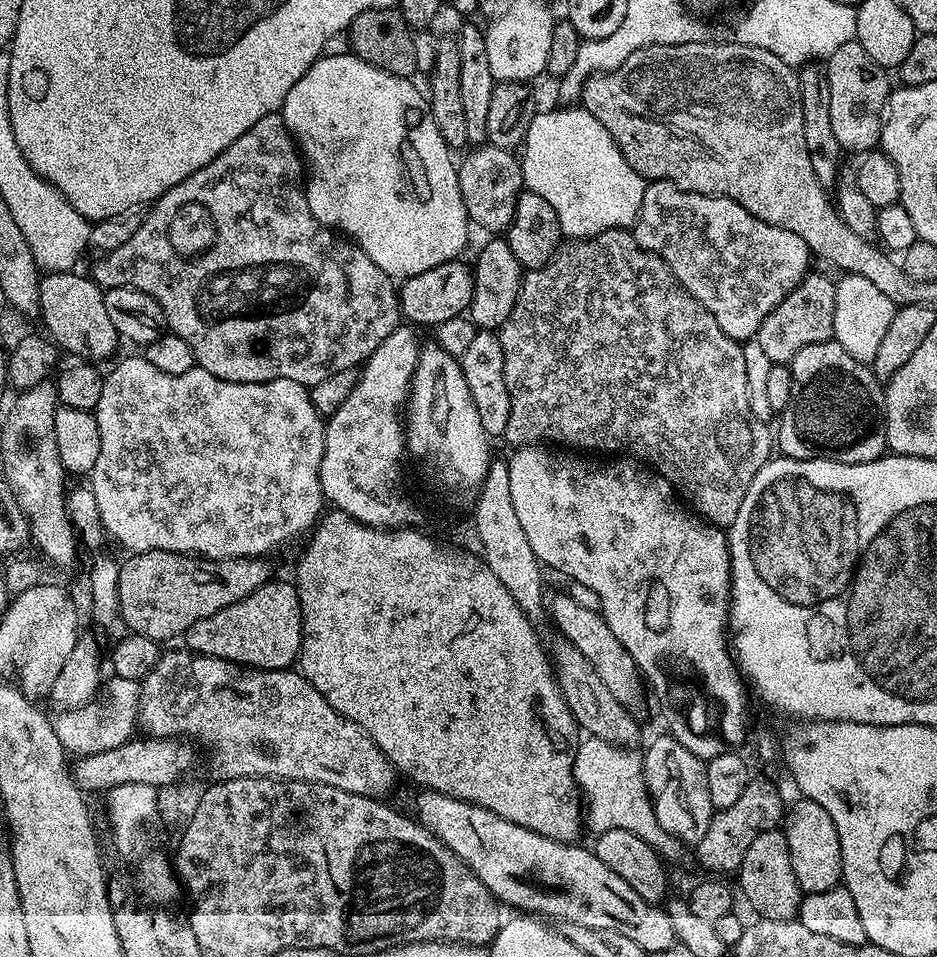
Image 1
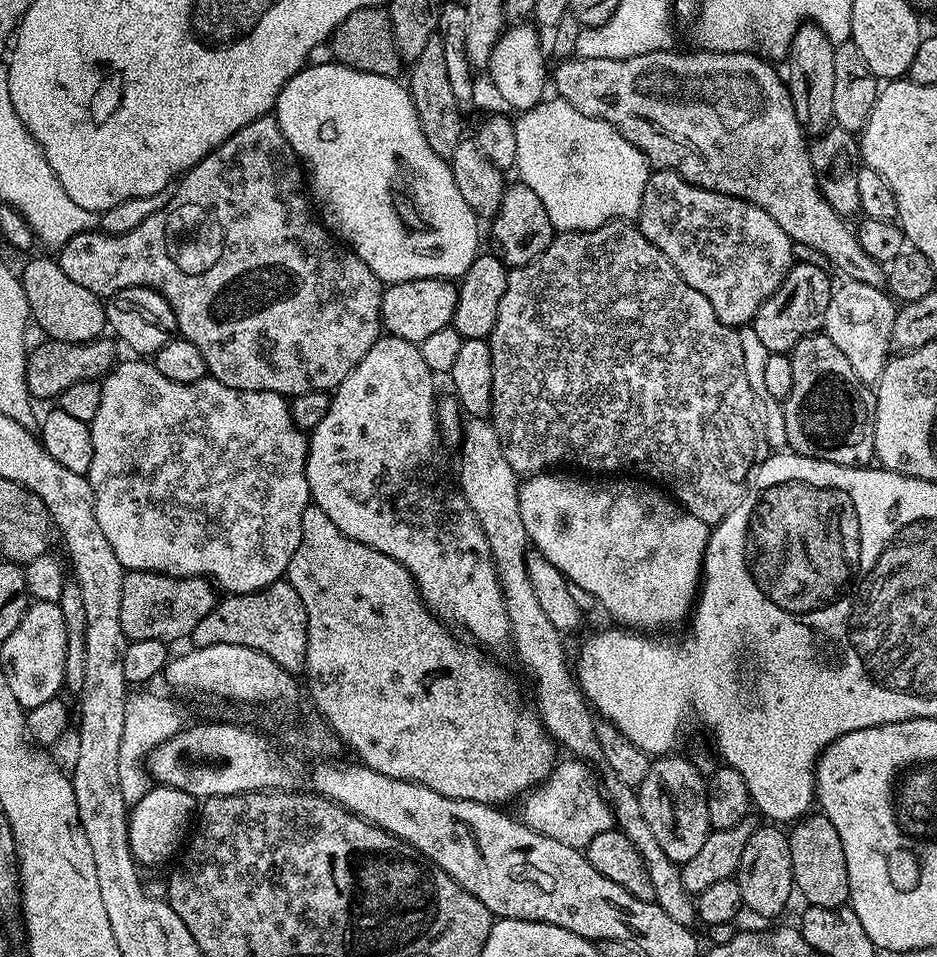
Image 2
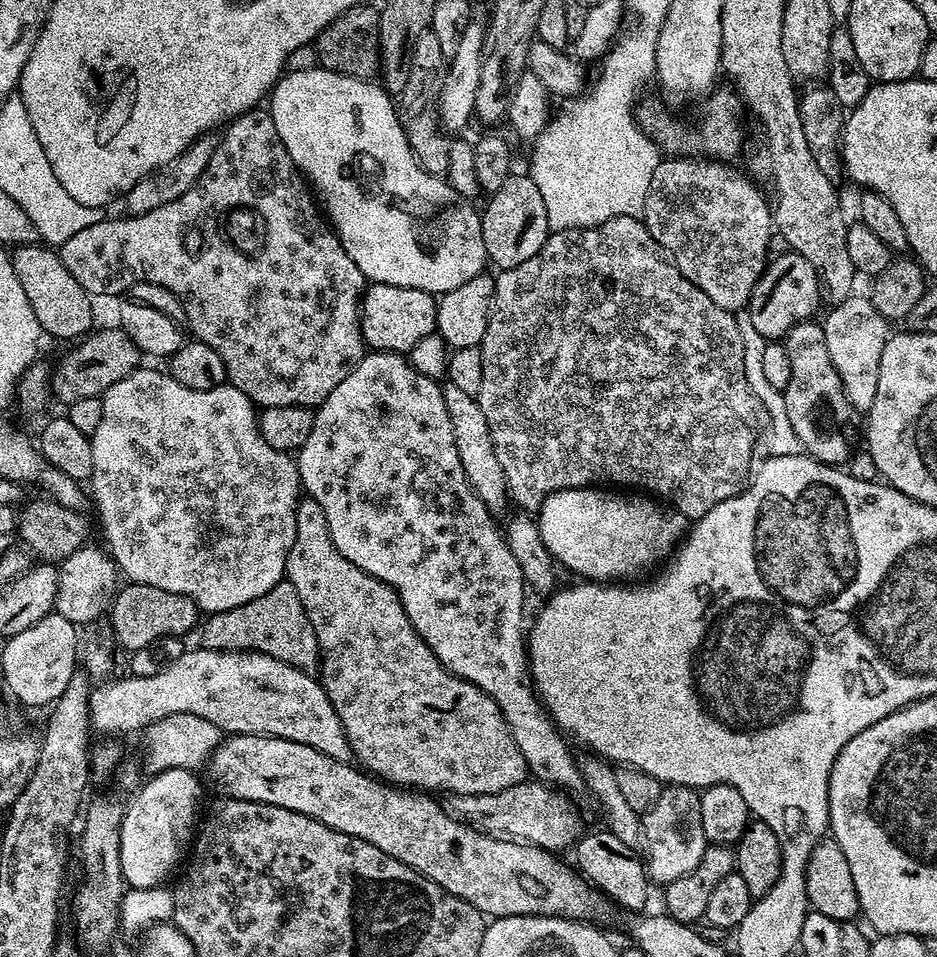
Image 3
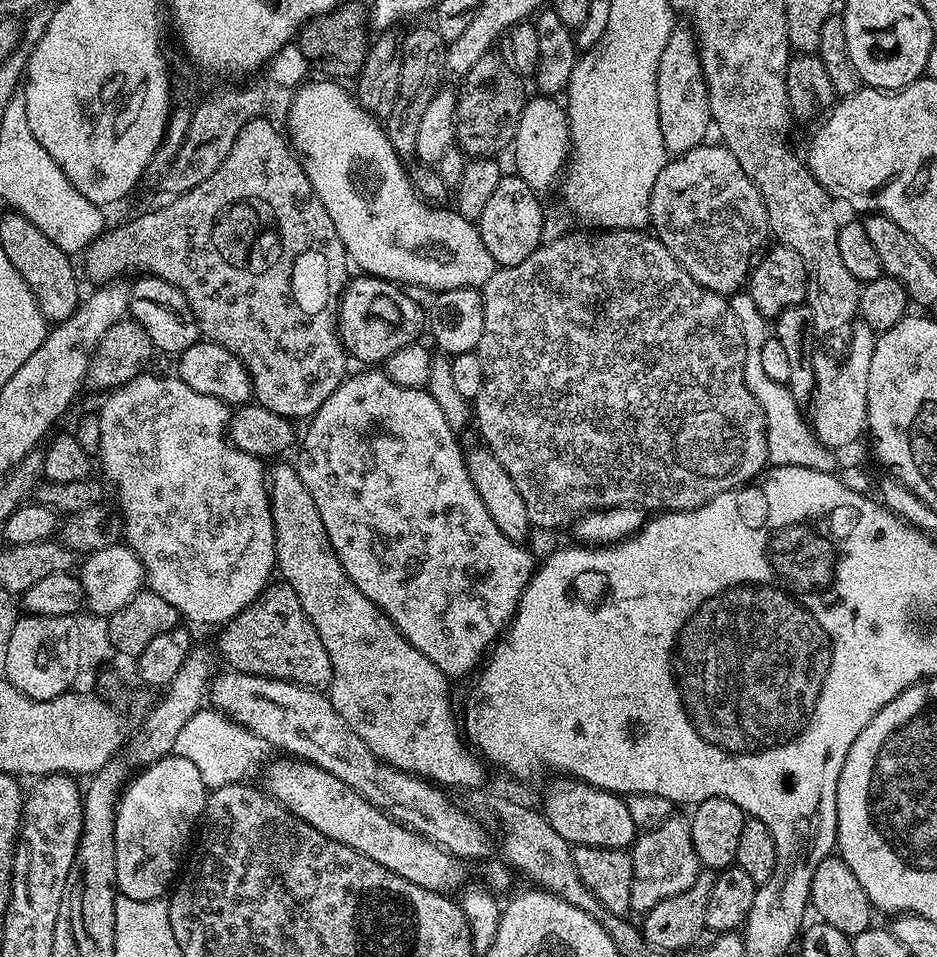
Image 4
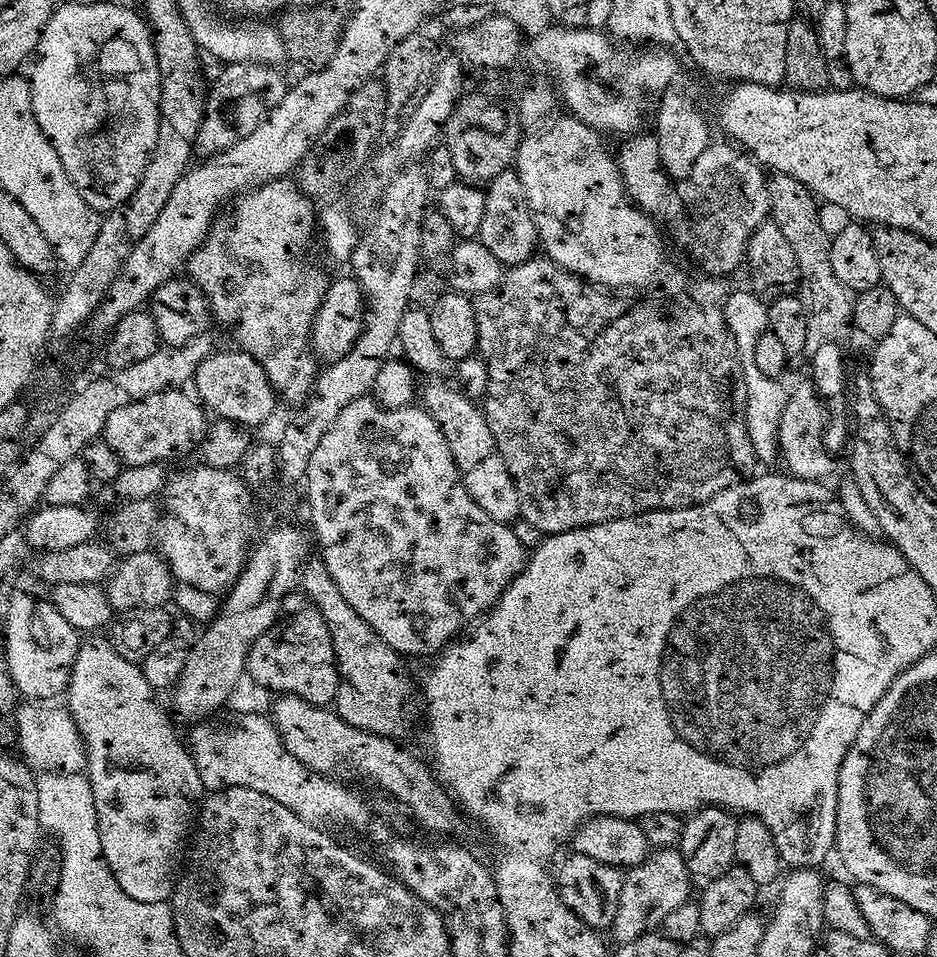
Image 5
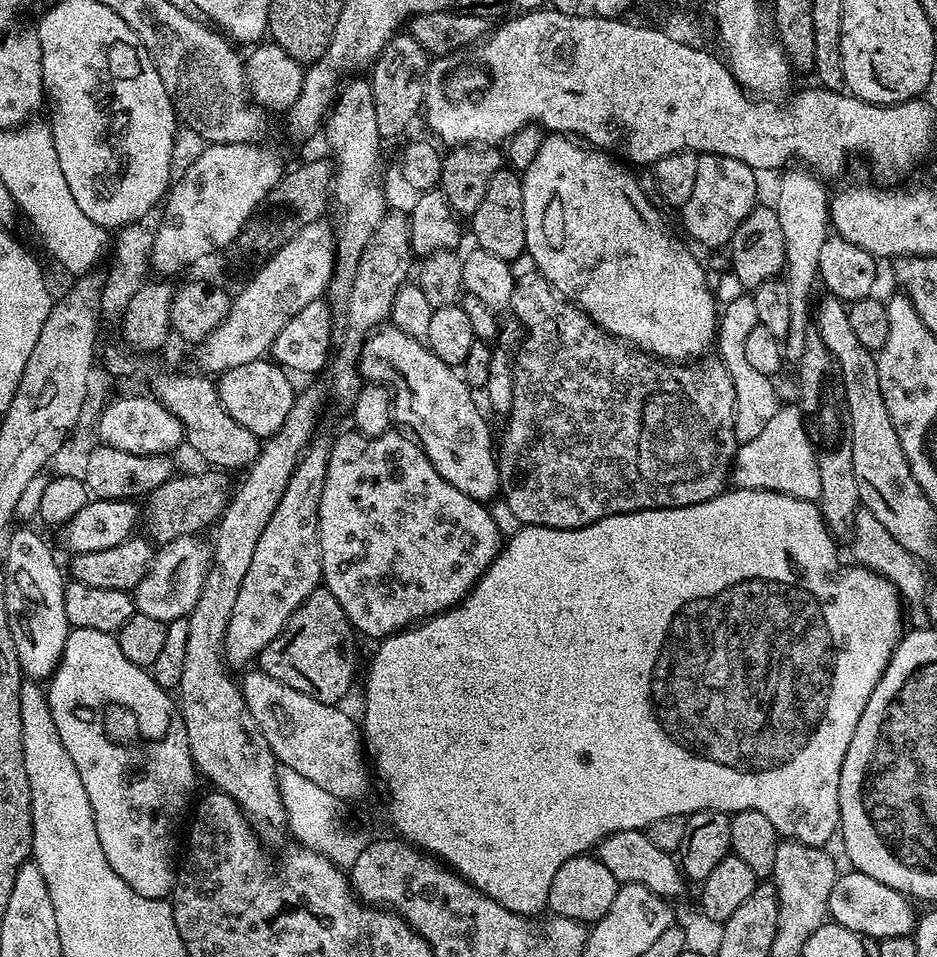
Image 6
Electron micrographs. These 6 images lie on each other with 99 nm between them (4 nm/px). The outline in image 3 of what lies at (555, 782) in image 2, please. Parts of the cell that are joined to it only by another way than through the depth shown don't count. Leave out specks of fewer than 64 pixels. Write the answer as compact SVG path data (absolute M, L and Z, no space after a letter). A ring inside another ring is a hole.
M525 782L509 788L498 790L494 794L466 794L465 796L449 795L446 807L458 820L465 821L480 832L495 834L501 838L511 838L521 842L537 844L539 848L547 848L553 854L563 853L563 848L571 849L582 835L580 816L576 808L568 800L563 791L543 782Z

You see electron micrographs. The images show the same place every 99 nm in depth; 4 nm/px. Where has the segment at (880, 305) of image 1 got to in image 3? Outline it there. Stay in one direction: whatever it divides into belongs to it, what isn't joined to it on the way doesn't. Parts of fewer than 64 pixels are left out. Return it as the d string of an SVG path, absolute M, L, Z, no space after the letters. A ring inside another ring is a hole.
M853 294L833 303L831 307L828 317L822 320L826 350L830 350L830 362L834 362L834 366L842 378L842 386L846 390L853 409L857 413L864 414L874 402L874 394L878 394L878 365L882 362L882 350L886 350L886 342L890 335L890 329L888 329L890 321L882 318L882 314L878 314L878 310L874 310L872 301L867 295Z

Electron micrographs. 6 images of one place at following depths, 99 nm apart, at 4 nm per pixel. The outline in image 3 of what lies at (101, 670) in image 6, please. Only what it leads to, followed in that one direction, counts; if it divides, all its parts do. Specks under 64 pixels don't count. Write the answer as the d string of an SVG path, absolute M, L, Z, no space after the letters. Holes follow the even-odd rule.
M171 768L149 775L139 785L132 804L130 800L125 807L120 827L120 857L124 883L129 889L161 887L164 879L175 870L176 863L185 859L202 812L200 780L196 776L199 775L195 771L186 768Z

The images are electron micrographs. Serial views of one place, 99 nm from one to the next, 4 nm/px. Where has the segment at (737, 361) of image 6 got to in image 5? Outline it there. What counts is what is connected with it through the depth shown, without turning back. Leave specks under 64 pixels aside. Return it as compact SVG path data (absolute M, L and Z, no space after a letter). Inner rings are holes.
M740 288L729 291L724 300L724 317L726 326L734 338L736 347L736 359L738 361L738 372L742 377L742 407L744 409L744 421L750 442L756 451L757 461L776 460L778 449L776 447L776 431L778 422L782 418L782 410L788 401L788 392L783 388L780 380L770 378L758 370L754 363L754 342L758 340L762 332L768 331L768 305L762 299L755 296L755 291L747 292Z

